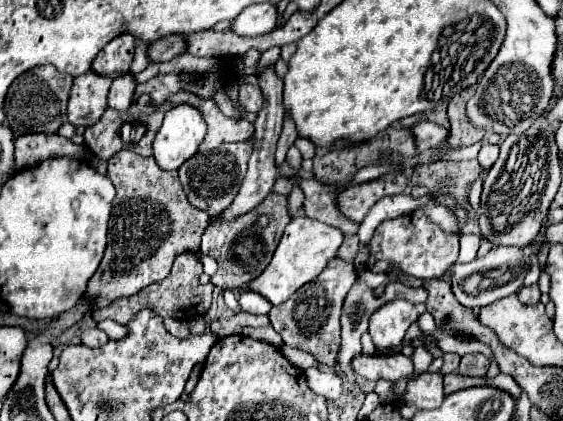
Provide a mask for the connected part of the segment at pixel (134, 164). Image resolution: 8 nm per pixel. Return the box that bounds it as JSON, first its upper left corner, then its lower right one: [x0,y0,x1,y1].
[85,151,209,311]

